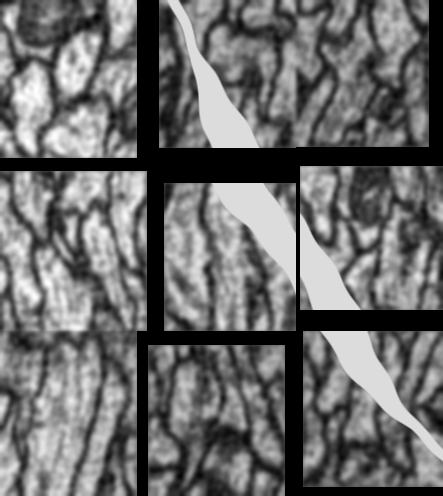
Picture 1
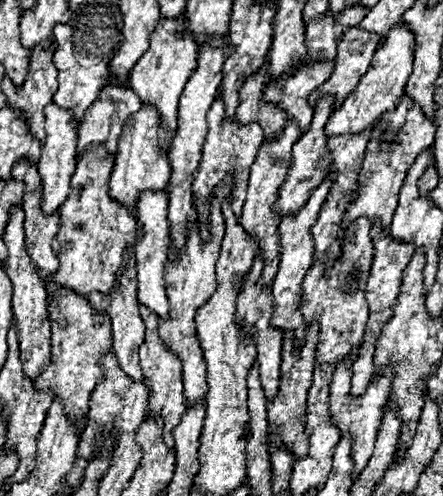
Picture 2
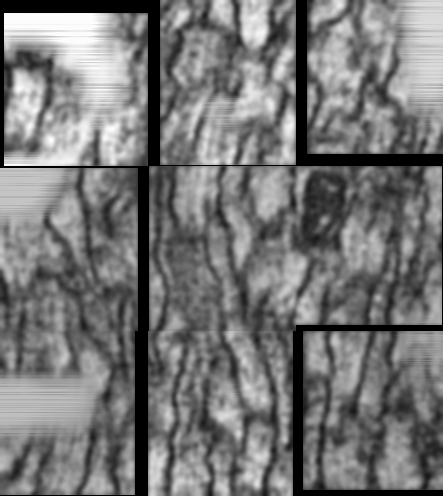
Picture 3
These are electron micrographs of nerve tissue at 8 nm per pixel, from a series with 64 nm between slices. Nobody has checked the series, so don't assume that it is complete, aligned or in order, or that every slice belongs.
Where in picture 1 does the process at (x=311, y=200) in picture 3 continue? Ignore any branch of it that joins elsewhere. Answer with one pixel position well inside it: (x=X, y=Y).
(x=365, y=192)

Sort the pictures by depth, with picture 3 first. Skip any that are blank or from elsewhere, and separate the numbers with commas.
3, 1, 2

